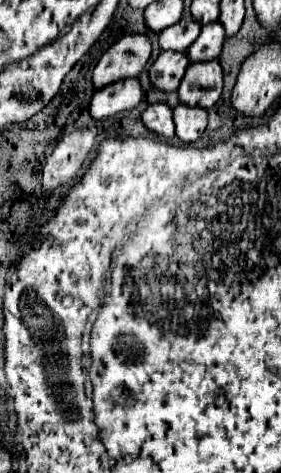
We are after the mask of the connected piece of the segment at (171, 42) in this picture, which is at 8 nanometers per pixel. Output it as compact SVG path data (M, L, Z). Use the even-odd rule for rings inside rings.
M183 16L179 22L159 32L159 46L161 50L187 50L187 46L195 42L199 32L201 32L201 24L193 20L193 16Z

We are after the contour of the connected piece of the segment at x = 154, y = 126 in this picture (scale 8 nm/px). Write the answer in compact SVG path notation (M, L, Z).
M163 102L149 104L147 110L141 114L141 120L149 130L153 130L155 134L159 134L163 138L175 136L175 128L173 128L175 124L173 124L173 118L171 118L171 108Z

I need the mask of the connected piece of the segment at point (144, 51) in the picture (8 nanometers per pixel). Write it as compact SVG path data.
M125 34L97 62L93 70L93 86L107 86L123 78L135 78L151 56L151 40L147 34Z

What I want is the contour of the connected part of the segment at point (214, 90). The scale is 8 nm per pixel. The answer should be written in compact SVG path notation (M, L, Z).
M215 58L215 60L209 60L209 62L193 62L187 68L177 92L179 92L179 102L187 102L189 106L211 108L219 100L221 90L223 90L223 70L221 70L221 64L219 64L219 58Z

